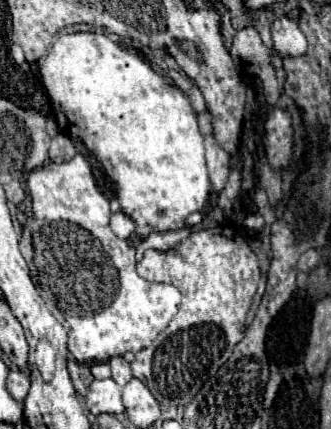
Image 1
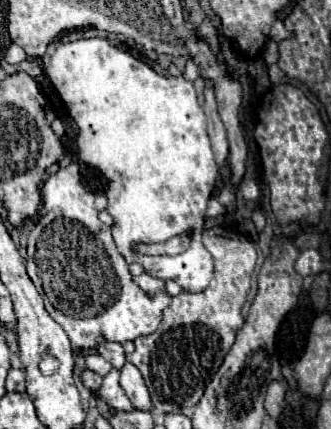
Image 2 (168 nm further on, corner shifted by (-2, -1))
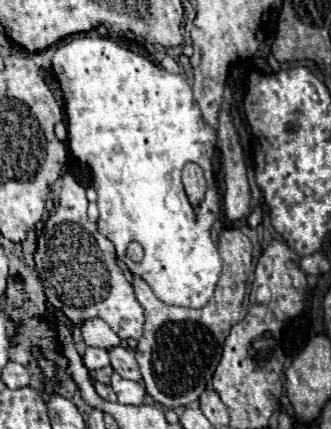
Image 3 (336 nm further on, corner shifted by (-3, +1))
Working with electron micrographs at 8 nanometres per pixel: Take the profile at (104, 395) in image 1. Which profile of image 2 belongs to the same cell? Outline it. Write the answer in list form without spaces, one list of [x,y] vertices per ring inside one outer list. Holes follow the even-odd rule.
[[[111,370],[105,378],[103,378],[103,384],[97,392],[101,398],[107,400],[109,406],[117,408],[117,410],[133,410],[133,404],[131,400],[125,396],[123,388],[119,386],[119,372],[117,370]]]

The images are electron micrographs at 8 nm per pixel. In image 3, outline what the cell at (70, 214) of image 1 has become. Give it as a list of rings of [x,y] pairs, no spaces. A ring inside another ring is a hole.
[[[64,174],[60,202],[50,212],[34,252],[36,272],[42,280],[48,304],[76,326],[90,318],[102,318],[122,340],[140,338],[144,308],[136,300],[132,284],[116,264],[112,242],[100,234],[96,222],[88,220],[86,208],[86,190],[70,174]]]

